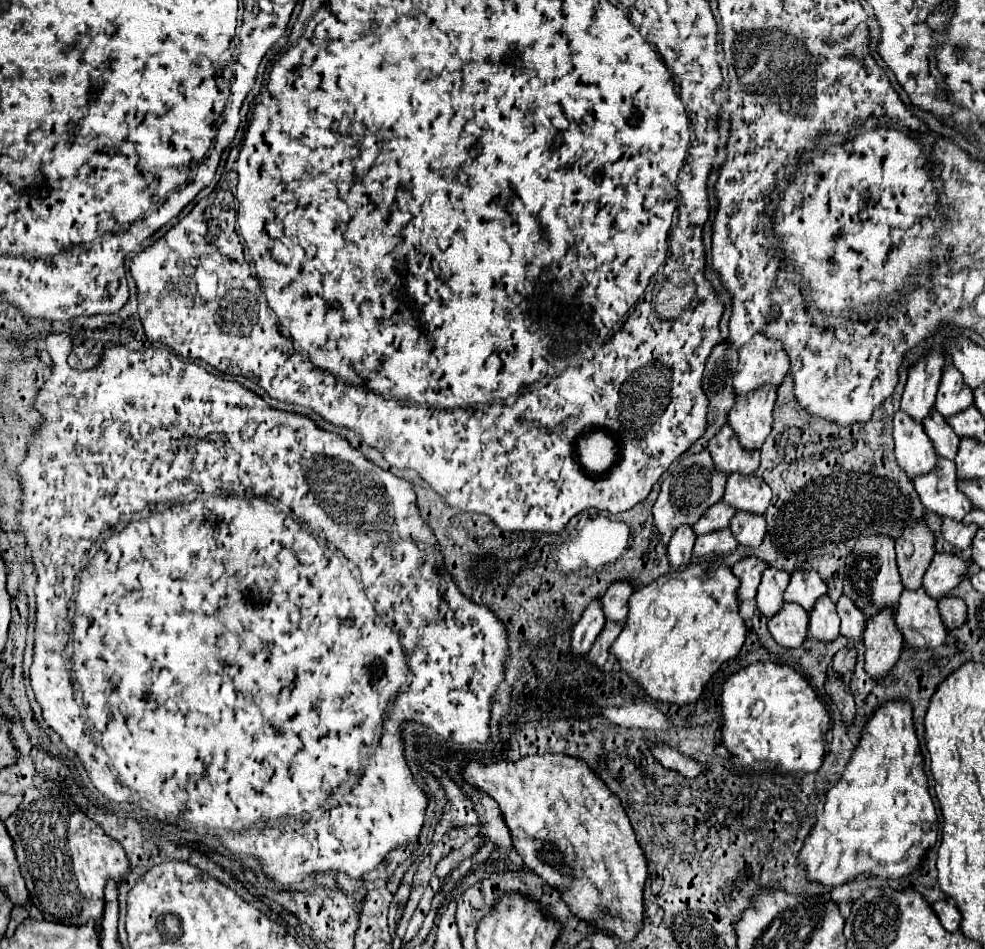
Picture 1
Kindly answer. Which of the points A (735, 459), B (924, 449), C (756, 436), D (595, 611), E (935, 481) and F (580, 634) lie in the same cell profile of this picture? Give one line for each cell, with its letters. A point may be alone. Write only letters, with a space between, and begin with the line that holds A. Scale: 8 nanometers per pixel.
A
B
C
D F
E

